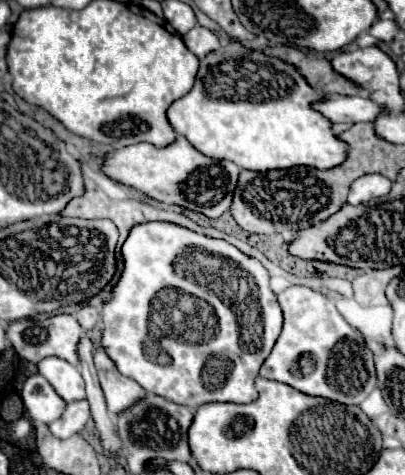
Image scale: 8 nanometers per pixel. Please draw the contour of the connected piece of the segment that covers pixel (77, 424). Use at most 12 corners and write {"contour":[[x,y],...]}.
{"contour":[[87,398],[69,402],[49,424],[57,438],[83,432],[91,420]]}

